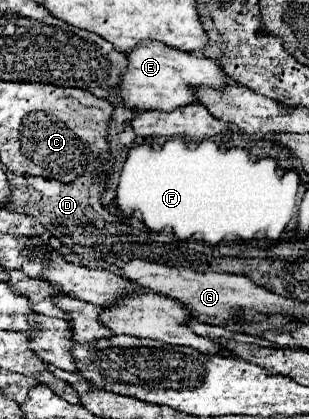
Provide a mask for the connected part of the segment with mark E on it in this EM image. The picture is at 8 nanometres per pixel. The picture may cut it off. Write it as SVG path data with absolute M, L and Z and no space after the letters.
M144 42L136 50L128 54L128 72L122 76L120 88L128 90L128 96L124 98L124 106L136 108L136 110L176 110L178 106L196 102L196 90L200 86L210 86L214 90L224 90L234 80L222 70L222 66L216 60L210 58L198 58L190 52L174 50L170 46L164 46L162 42Z

